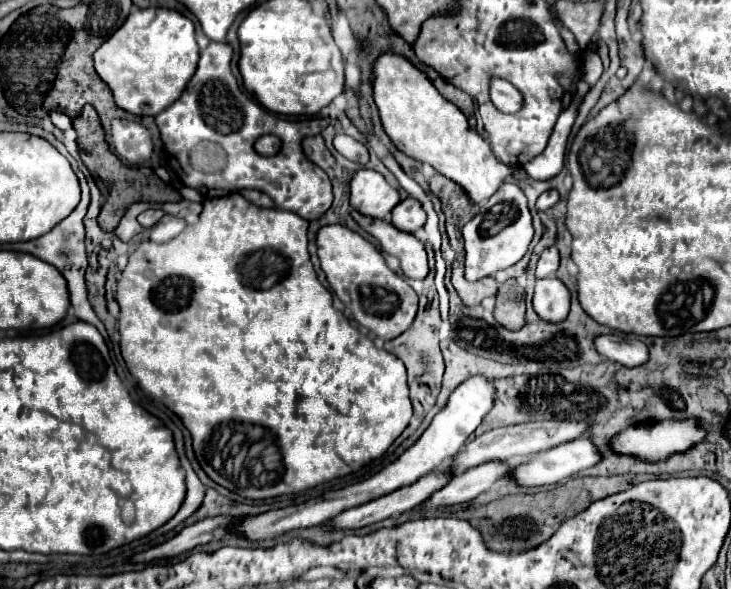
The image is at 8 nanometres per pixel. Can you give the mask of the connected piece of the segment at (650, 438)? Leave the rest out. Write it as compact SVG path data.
M663 420L663 424L641 424L639 428L627 428L613 440L613 450L639 456L645 460L661 460L671 456L673 452L685 452L693 444L703 440L703 430L697 420Z

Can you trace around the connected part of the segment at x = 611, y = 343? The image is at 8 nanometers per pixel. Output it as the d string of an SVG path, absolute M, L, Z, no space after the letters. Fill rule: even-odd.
M599 336L595 340L595 346L599 348L599 354L605 356L605 360L619 362L627 368L641 366L649 360L649 348L637 340L637 338L621 338L621 336Z

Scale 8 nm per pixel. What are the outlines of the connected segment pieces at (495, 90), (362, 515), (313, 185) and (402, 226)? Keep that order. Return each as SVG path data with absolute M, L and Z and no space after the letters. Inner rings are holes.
M491 78L489 96L491 96L491 102L495 104L495 108L501 112L517 112L523 104L521 92L503 78Z
M441 468L437 472L429 472L427 476L421 476L415 484L403 486L387 496L375 498L367 504L349 508L335 516L333 526L335 528L363 528L367 524L381 522L391 516L399 516L411 508L421 506L425 500L429 500L437 490L441 490L451 478L451 468Z
M211 42L199 58L199 66L197 72L193 74L191 82L187 84L187 88L183 90L183 94L163 112L159 112L155 116L155 122L159 126L161 132L161 140L165 144L167 150L167 158L171 164L171 170L179 176L181 182L185 182L187 186L199 190L203 196L225 196L229 192L239 192L245 188L253 188L253 190L261 190L267 196L271 196L271 200L275 200L277 208L281 210L289 210L299 214L305 220L315 220L319 216L323 216L333 202L333 194L331 194L331 182L327 178L327 174L317 168L313 162L309 162L301 150L301 140L305 136L317 136L327 128L327 120L323 118L305 118L305 120L281 120L277 116L273 116L271 112L267 112L265 108L261 108L253 98L249 98L247 94L243 94L237 86L237 80L231 72L231 60L233 60L233 48L225 42ZM263 134L273 134L281 140L281 150L275 156L261 156L255 152L253 144L257 138L261 138ZM199 142L215 142L221 144L223 150L227 152L227 166L221 174L191 174L189 170L189 150L199 144Z
M405 198L401 200L395 208L393 208L393 226L399 228L399 230L405 230L405 232L415 232L419 230L427 216L425 216L425 210L423 206L415 200L415 198Z

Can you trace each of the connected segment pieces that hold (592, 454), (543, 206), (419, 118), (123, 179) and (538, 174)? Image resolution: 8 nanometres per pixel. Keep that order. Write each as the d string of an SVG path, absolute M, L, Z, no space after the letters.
M583 436L579 440L559 444L547 452L541 452L537 458L525 464L515 466L513 476L521 486L547 486L557 484L563 478L569 478L599 462L599 448L587 436Z
M557 190L543 192L543 194L539 196L539 200L537 200L537 208L539 208L541 212L545 212L545 210L549 210L553 204L557 204L557 200L559 200L559 192L557 192Z
M383 54L375 64L373 98L379 108L383 128L391 142L407 156L431 164L439 174L459 184L471 204L485 202L501 182L513 172L493 156L489 144L469 130L467 116L445 100L429 78L397 54Z
M85 106L83 112L73 120L73 128L77 130L77 142L79 142L79 154L83 164L89 168L89 172L95 176L95 184L101 192L107 192L105 204L101 208L101 214L97 218L99 226L105 232L113 232L117 228L119 218L125 214L125 210L133 204L133 202L179 202L183 200L181 194L171 186L165 184L151 168L137 168L137 170L129 170L129 166L125 166L111 150L109 144L105 142L105 134L103 134L103 126L99 122L99 116L95 112L93 106Z
M585 82L577 84L577 90L575 90L575 96L571 98L571 104L565 110L561 110L561 114L557 118L557 124L553 128L553 134L549 138L547 148L537 158L533 158L529 164L523 166L525 172L533 180L549 180L561 172L563 160L565 160L565 150L567 150L567 140L569 140L571 128L575 124L577 108L581 106L587 90L589 90L589 86Z

